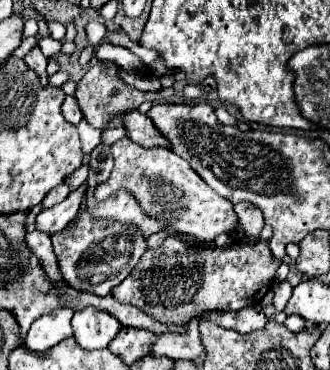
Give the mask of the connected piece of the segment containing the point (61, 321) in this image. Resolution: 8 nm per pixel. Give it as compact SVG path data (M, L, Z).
M65 307L65 309L55 309L49 315L43 315L37 321L33 321L25 339L27 347L31 351L47 351L59 341L71 337L73 333L71 317L73 317L73 311Z

